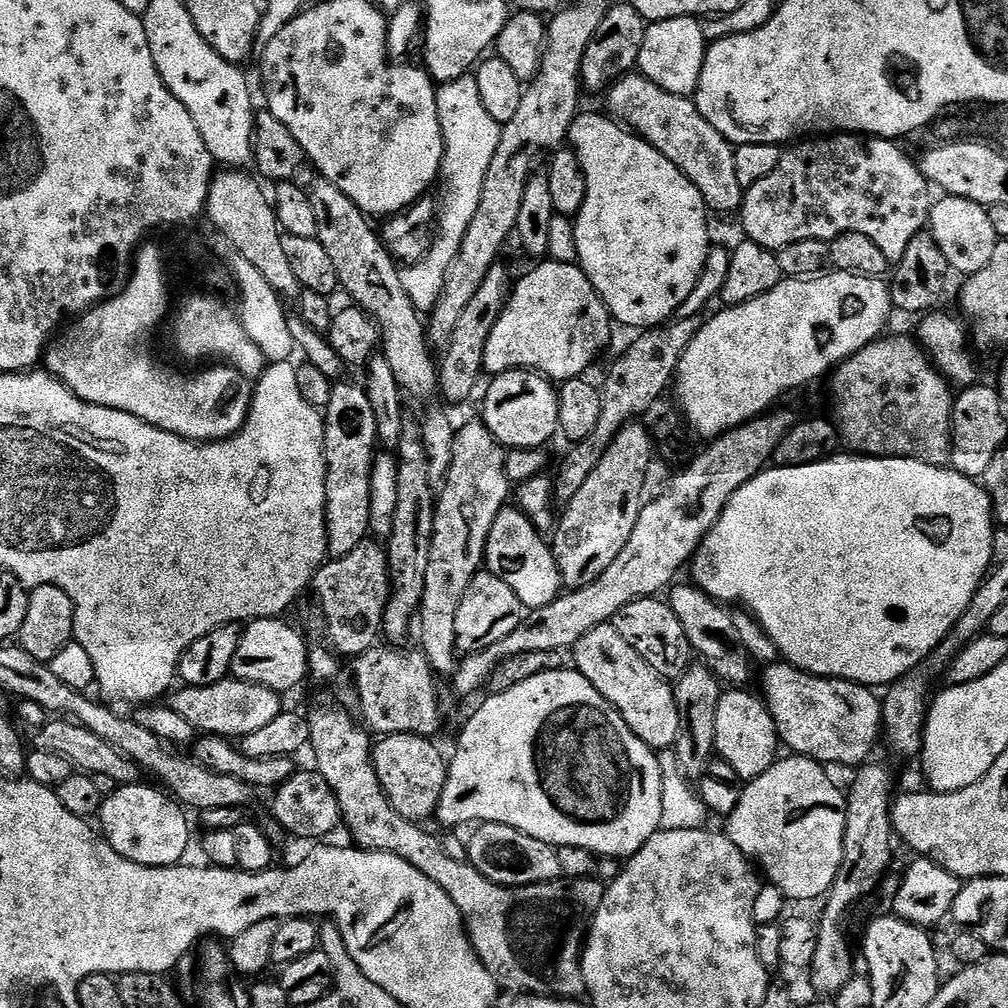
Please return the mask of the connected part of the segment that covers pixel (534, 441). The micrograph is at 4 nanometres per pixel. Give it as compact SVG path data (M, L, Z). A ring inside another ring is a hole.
M515 368L500 376L492 376L492 385L484 392L484 416L482 422L494 434L494 438L505 449L532 448L543 449L547 440L560 431L560 394L557 385L548 377L526 368Z

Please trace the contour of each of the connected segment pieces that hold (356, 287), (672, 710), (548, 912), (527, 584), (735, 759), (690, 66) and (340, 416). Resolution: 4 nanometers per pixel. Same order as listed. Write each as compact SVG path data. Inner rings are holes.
M316 178L312 185L307 185L306 191L318 221L316 241L332 259L334 274L338 274L342 292L380 329L381 353L390 363L401 391L411 401L428 402L436 398L439 393L439 371L430 352L425 323L402 287L397 261L388 252L377 229L376 232L372 229L373 221L329 180Z
M612 623L590 630L586 638L576 643L574 655L575 671L581 672L590 682L590 686L594 686L594 690L598 690L602 698L606 698L616 707L626 726L630 726L630 730L634 730L634 734L642 738L648 748L668 750L675 745L680 733L680 719L673 685L663 680L641 658L638 650L630 646L630 642L624 641L622 634L614 630Z
M343 707L316 708L308 716L310 722L310 752L316 755L315 771L330 782L330 790L334 790L334 798L338 798L340 818L343 827L348 827L352 835L351 843L367 852L389 852L414 866L414 870L422 870L430 882L442 886L446 894L458 906L460 917L468 929L468 939L471 940L474 950L480 955L480 960L490 970L492 977L505 989L517 988L520 994L533 996L554 996L557 1000L575 1000L585 995L584 975L580 958L584 950L584 941L588 934L588 925L591 924L598 906L602 906L605 885L599 884L596 878L586 880L570 880L561 878L542 882L541 884L527 884L521 888L503 888L501 884L490 882L470 863L451 856L444 849L444 844L436 836L423 832L421 825L415 820L402 818L398 810L390 806L386 794L382 790L382 782L378 782L378 774L374 770L372 761L373 737L369 729L360 723L351 711Z
M505 506L498 518L494 518L494 526L490 526L490 538L486 542L484 562L487 571L502 578L502 582L506 582L506 586L510 586L514 594L518 594L518 602L522 602L528 610L550 606L550 602L554 602L564 588L564 580L560 577L558 562L554 558L549 541L545 537L543 540L540 536L543 536L541 529L535 528L519 507Z
M724 690L720 693L718 702L718 722L716 723L716 750L715 755L724 760L730 766L734 766L735 772L740 775L741 780L747 782L757 780L770 766L776 763L778 753L781 751L780 735L776 733L776 723L770 713L768 706L759 695L751 696L748 690Z
M683 16L657 20L649 23L644 30L638 65L639 75L654 82L654 86L662 86L662 90L670 90L670 94L695 97L704 65L705 51L706 41L702 34L702 23L697 17Z
M333 383L328 409L323 409L324 457L326 458L326 538L328 556L350 554L358 542L370 536L370 482L372 464L378 455L378 426L370 407L368 389L363 383Z

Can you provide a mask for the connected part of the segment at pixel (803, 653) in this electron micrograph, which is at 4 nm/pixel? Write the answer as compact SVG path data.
M837 454L829 456L826 460L819 460L810 466L794 466L793 468L778 468L769 466L764 471L758 473L750 482L743 484L730 499L728 505L722 510L722 514L718 518L718 522L710 530L710 534L706 534L704 541L700 543L695 556L690 561L690 569L692 568L692 577L690 577L693 585L699 586L707 596L713 596L725 606L743 606L747 611L755 616L757 622L766 630L766 634L770 634L770 638L774 642L774 646L778 646L781 657L787 663L801 668L804 672L809 672L812 676L830 676L834 680L851 680L854 684L862 684L865 686L877 686L876 684L884 684L883 686L891 686L896 681L901 680L903 676L909 672L919 669L921 665L931 656L932 651L940 645L944 639L950 634L950 630L962 618L962 614L966 610L966 606L970 606L970 602L974 598L974 594L979 590L981 584L984 583L989 575L990 569L994 564L994 542L998 531L997 525L994 523L992 514L992 499L988 496L988 491L982 487L973 477L964 476L961 472L956 472L950 466L930 466L926 462L918 462L910 458L898 458L897 456L862 456L859 454Z

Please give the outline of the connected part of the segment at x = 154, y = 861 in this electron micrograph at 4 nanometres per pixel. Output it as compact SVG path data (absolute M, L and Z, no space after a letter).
M147 783L126 784L117 787L104 798L104 804L98 813L99 831L113 850L123 858L147 868L171 868L179 865L188 852L188 816L189 813L171 795L165 794L159 787L147 788Z

